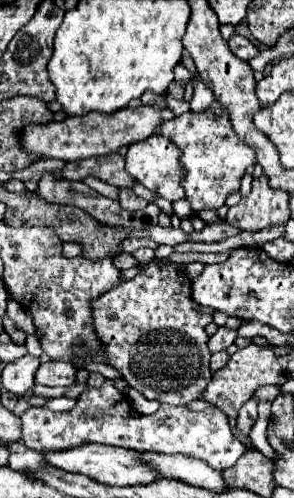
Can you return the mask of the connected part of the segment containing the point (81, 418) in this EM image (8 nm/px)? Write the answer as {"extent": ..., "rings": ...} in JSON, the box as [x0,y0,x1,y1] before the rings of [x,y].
{"extent":[22,379,246,469],"rings":[[[106,379],[100,389],[88,387],[76,401],[76,407],[66,413],[54,413],[44,407],[30,407],[22,415],[24,445],[34,451],[60,451],[96,441],[126,441],[126,449],[182,453],[194,459],[204,459],[214,469],[230,469],[246,451],[246,447],[232,435],[228,419],[216,407],[204,411],[190,411],[186,407],[162,405],[154,415],[136,413],[126,395],[116,389],[112,379]]]}

